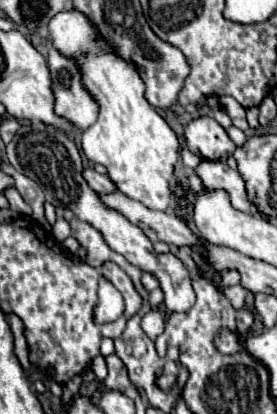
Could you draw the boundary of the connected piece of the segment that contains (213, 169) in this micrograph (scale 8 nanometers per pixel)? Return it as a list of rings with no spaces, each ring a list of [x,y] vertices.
[[[201,158],[199,166],[193,172],[201,178],[205,190],[225,190],[229,194],[229,200],[235,210],[257,214],[255,204],[251,204],[247,200],[243,178],[239,176],[237,170],[231,170],[225,162]]]

